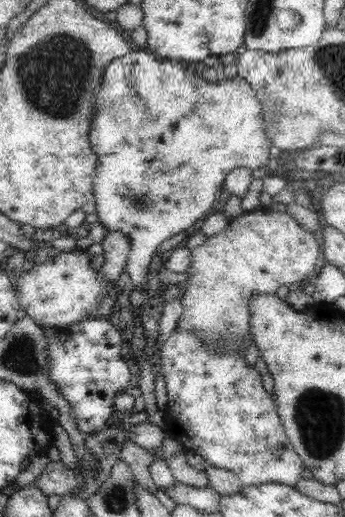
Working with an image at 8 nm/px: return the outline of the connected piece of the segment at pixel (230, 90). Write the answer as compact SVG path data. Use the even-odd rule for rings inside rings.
M132 50L122 57L111 59L110 63L106 65L106 69L104 69L102 86L99 88L98 97L95 98L94 113L91 117L89 144L91 145L91 150L97 155L98 160L91 190L98 223L106 229L107 233L119 233L129 241L126 269L132 283L139 285L142 289L146 285L148 266L156 254L156 249L164 241L172 239L174 235L178 235L182 231L185 232L192 225L196 225L198 221L206 219L211 214L212 205L216 201L216 193L224 186L226 175L230 171L243 167L253 172L273 162L270 155L271 143L265 136L263 128L261 105L249 84L239 76L232 77L232 79L226 78L220 83L210 83L200 77L194 71L194 67L188 67L186 64L187 62L181 63L178 60L161 59L155 54L144 50Z

